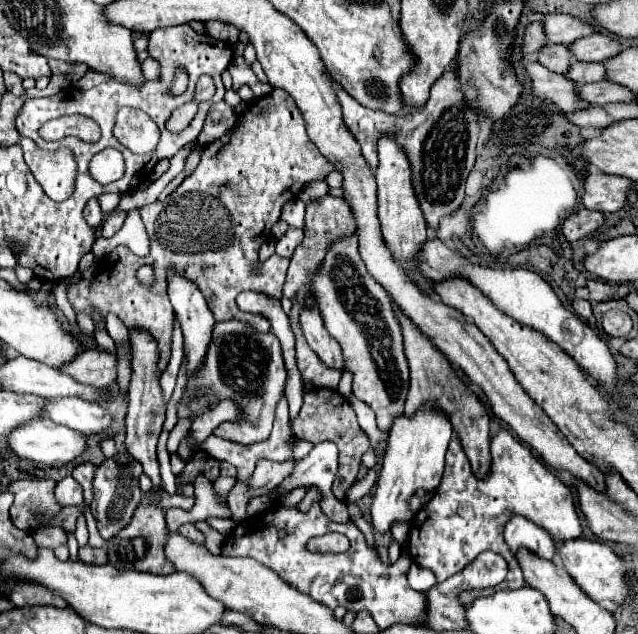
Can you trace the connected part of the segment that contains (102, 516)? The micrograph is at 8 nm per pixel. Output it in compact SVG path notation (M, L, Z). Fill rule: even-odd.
M121 453L113 459L107 459L97 467L95 481L93 481L95 499L91 503L91 513L97 521L97 529L99 529L101 537L105 541L113 539L131 521L133 511L137 509L137 505L141 501L141 489L139 489L139 475L141 473L143 473L141 465L129 453Z

